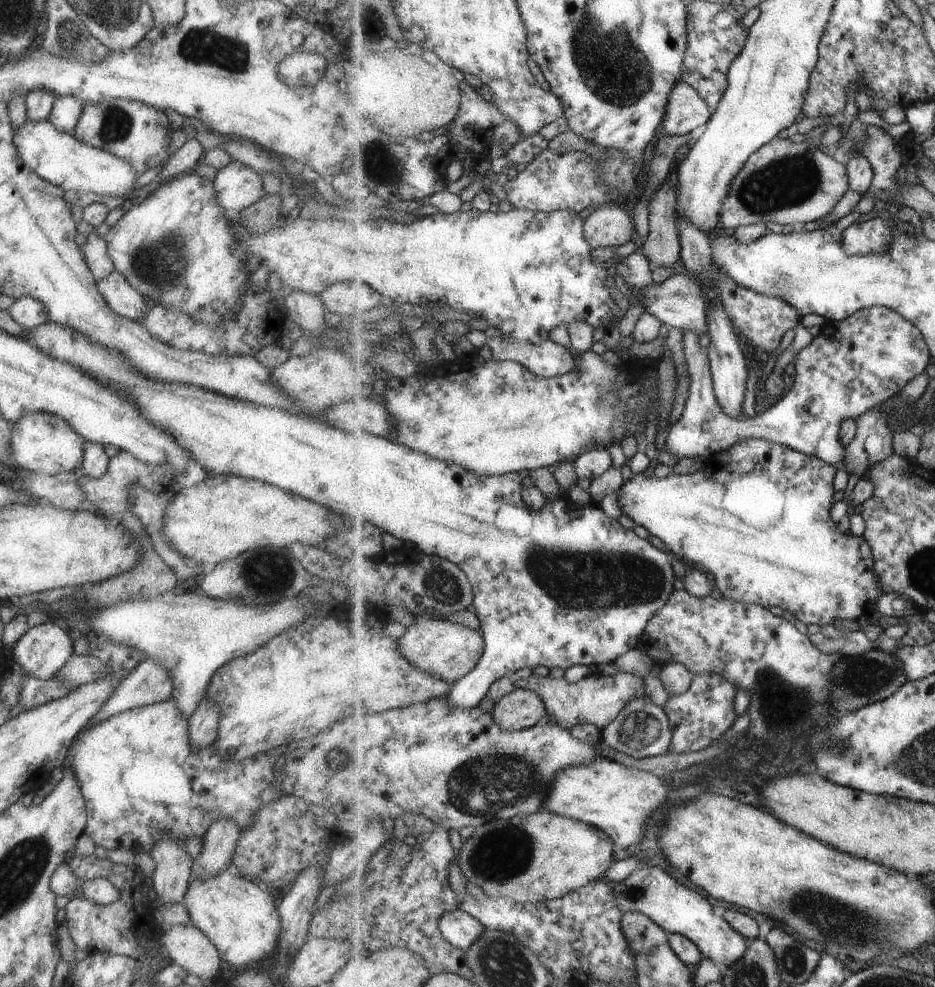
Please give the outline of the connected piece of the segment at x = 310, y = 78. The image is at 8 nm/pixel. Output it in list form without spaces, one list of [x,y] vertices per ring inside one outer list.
[[[302,50],[280,60],[276,71],[280,79],[290,87],[313,87],[325,74],[326,60],[319,53]]]

